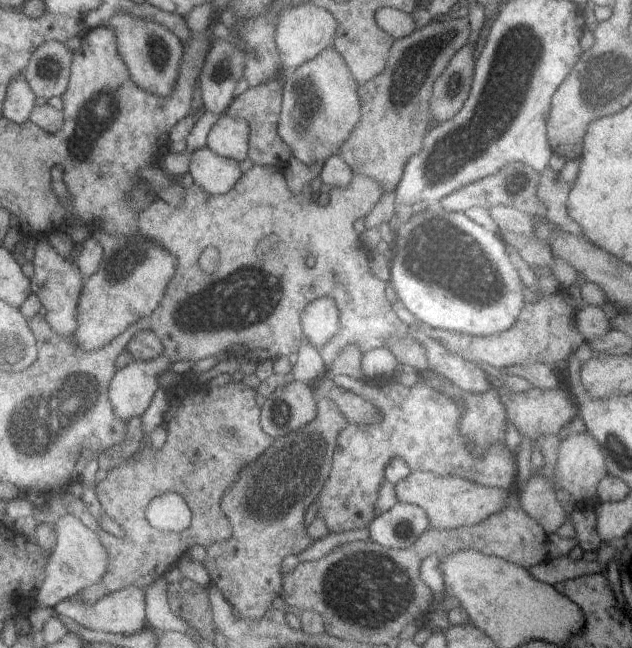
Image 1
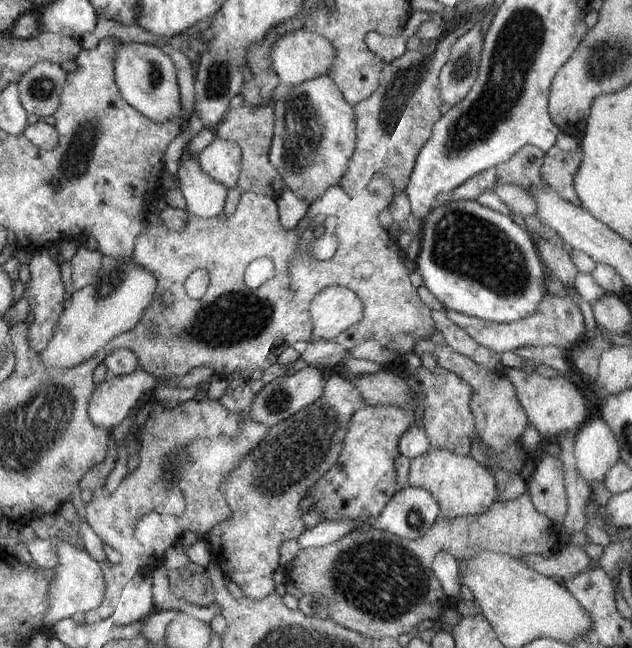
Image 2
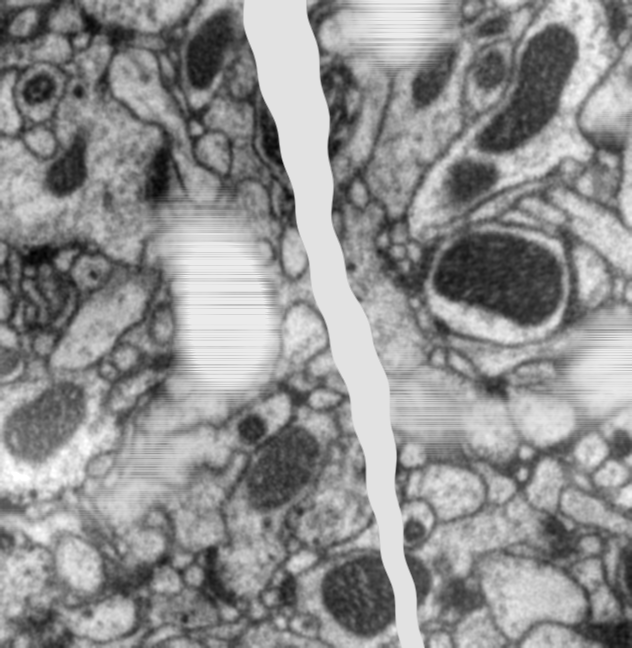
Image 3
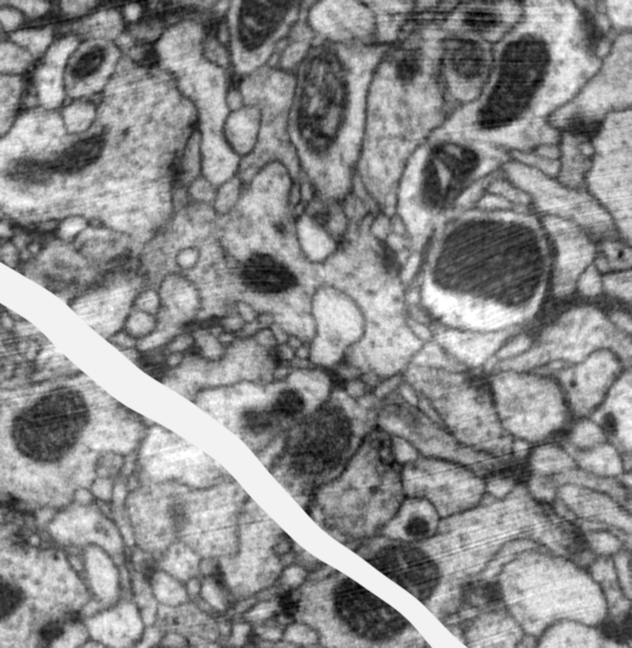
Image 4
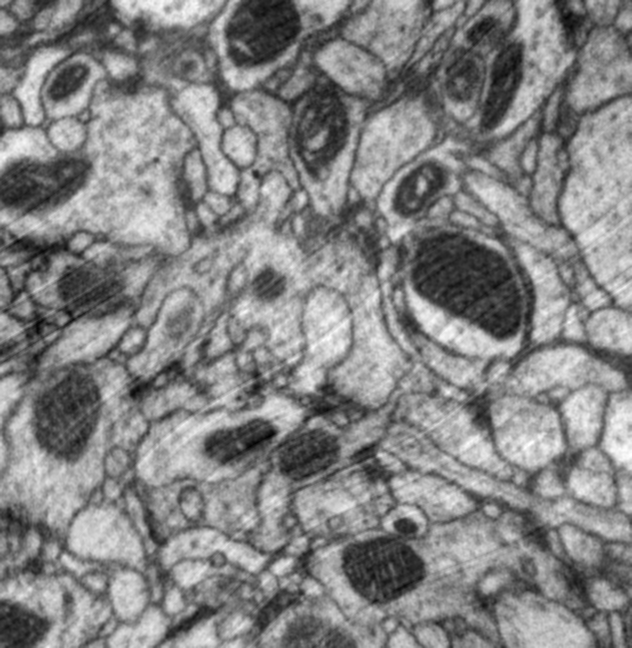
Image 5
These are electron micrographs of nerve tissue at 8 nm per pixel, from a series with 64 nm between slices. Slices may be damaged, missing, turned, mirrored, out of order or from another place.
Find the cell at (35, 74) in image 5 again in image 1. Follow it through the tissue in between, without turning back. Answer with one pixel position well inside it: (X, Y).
(20, 102)

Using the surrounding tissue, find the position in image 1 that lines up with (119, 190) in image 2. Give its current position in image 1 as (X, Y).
(125, 175)

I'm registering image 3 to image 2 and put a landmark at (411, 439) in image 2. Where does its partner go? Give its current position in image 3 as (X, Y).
(409, 455)

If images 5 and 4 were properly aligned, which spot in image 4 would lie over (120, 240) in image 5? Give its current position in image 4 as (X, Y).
(111, 226)

